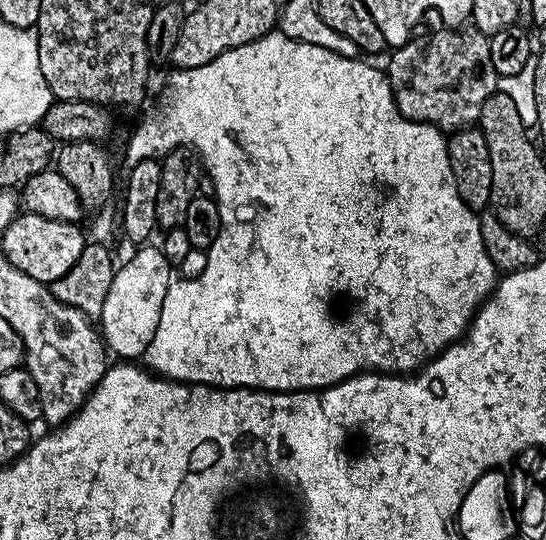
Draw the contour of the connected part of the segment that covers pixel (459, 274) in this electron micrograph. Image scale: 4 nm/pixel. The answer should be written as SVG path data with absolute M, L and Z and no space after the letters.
M274 30L274 31L271 31L271 32L268 32L268 34L266 34L266 35L265 35L265 36L261 36L261 37L260 37L260 38L258 38L258 40L252 40L252 42L250 42L250 44L244 44L244 45L243 45L243 46L235 46L235 47L234 47L234 48L229 48L229 49L227 49L227 51L225 51L225 52L224 52L224 53L223 53L223 54L219 54L219 55L218 55L218 56L216 56L216 57L215 57L215 58L211 58L211 62L207 62L207 63L206 63L206 64L204 64L204 65L203 65L203 66L195 66L195 67L194 67L194 68L179 68L179 69L176 69L176 70L173 70L173 71L170 71L170 73L171 73L171 74L170 74L170 76L169 76L169 85L167 85L167 86L166 86L166 88L165 88L165 97L163 97L163 98L162 98L162 100L161 100L161 105L159 105L159 106L158 106L158 108L157 108L157 112L153 112L153 113L151 113L151 114L150 114L150 116L149 116L149 117L147 117L147 118L146 118L146 120L145 120L145 121L143 121L143 122L142 122L142 124L141 124L141 125L139 125L139 126L138 126L138 128L137 128L137 129L135 129L135 130L134 130L134 132L133 132L133 137L131 137L131 138L130 138L130 140L129 140L129 145L127 145L127 146L126 146L126 148L125 148L125 160L126 160L126 162L127 162L127 163L126 163L126 165L129 165L129 166L132 166L132 165L134 165L134 164L138 164L138 163L139 163L139 162L143 162L143 161L144 161L144 160L155 160L155 159L158 159L158 157L160 157L160 156L161 156L161 155L162 155L162 154L164 154L164 153L166 153L166 152L169 152L169 151L171 151L171 150L172 150L172 149L173 149L173 148L183 148L183 147L186 147L186 148L192 148L192 149L193 149L193 151L194 151L194 152L196 152L196 153L197 153L197 155L198 155L198 157L199 157L199 159L200 159L200 161L201 161L201 163L202 163L202 165L203 165L203 168L204 168L204 171L205 171L205 172L206 172L206 173L208 173L208 174L209 174L209 175L210 175L210 176L211 176L211 179L212 179L212 181L213 181L213 183L214 183L214 184L215 184L215 199L216 199L216 201L217 201L217 205L218 205L218 206L219 206L219 218L220 218L220 219L221 219L221 232L220 232L220 234L219 234L219 235L217 235L217 237L216 237L216 238L215 238L215 242L214 242L214 243L213 243L213 245L211 245L211 247L209 247L209 248L208 248L208 250L207 250L207 251L208 251L208 254L209 254L209 257L208 257L208 258L207 258L207 270L203 270L203 274L199 274L199 278L195 278L195 279L194 279L194 280L185 280L185 281L184 281L184 282L180 282L180 283L181 283L181 284L177 284L177 282L173 282L173 283L170 283L170 286L169 286L169 289L168 289L168 290L167 290L167 298L163 298L163 310L162 310L162 311L161 311L161 313L160 313L160 314L159 314L159 326L158 326L158 327L157 327L157 329L156 329L156 330L155 330L155 338L154 338L154 339L153 339L153 341L152 341L152 342L150 342L150 344L149 344L149 345L148 345L148 346L147 346L147 350L146 350L146 351L145 351L145 354L144 354L144 357L143 357L143 364L144 364L144 367L145 367L145 368L146 368L146 369L148 369L148 371L150 371L150 372L152 372L152 373L154 373L154 374L156 374L156 375L157 375L157 376L158 376L158 377L161 377L161 378L168 378L168 379L170 379L170 380L177 380L177 381L179 381L179 382L180 382L180 384L206 384L206 386L208 386L208 387L209 387L209 388L251 388L251 389L254 389L254 390L260 390L260 391L263 391L263 392L271 392L271 393L274 393L274 394L296 394L296 393L299 393L299 392L312 392L312 391L314 391L314 390L320 390L320 389L323 389L323 388L330 388L330 387L331 387L331 386L335 386L335 385L336 385L336 384L338 384L338 383L339 383L339 382L343 382L343 381L344 381L344 380L350 380L350 379L351 379L351 378L352 378L352 377L353 377L353 376L360 376L360 375L361 375L361 373L362 373L362 372L379 372L379 373L382 373L382 374L413 374L413 373L416 373L416 372L417 372L417 371L418 371L418 370L420 370L420 369L422 369L422 368L424 368L424 367L425 367L425 365L426 365L426 364L428 364L428 363L429 363L429 361L431 361L431 360L433 360L433 359L434 359L434 358L435 358L435 357L437 357L437 356L439 356L439 355L441 355L441 353L442 353L442 352L444 352L444 351L445 351L445 349L447 349L447 348L450 348L450 347L451 347L451 345L452 345L452 344L455 344L455 343L457 343L457 341L458 341L458 340L460 340L460 339L462 339L462 337L464 337L464 336L465 336L465 335L466 335L466 333L468 333L468 330L469 330L469 326L470 326L470 324L472 324L472 323L473 323L473 317L474 317L474 316L476 316L476 314L477 314L477 309L478 309L478 308L480 308L480 307L481 307L481 305L482 305L482 304L484 304L484 302L485 302L485 300L486 300L486 299L487 299L487 298L488 298L488 296L490 296L490 295L491 295L491 293L492 293L492 291L493 291L493 289L494 289L494 287L495 287L495 285L496 285L496 283L497 283L497 281L498 281L498 279L499 279L499 269L498 269L498 268L496 268L496 267L495 267L495 265L493 265L493 263L492 263L492 262L491 262L491 258L490 258L490 257L489 257L489 255L488 255L488 254L487 254L487 250L486 250L486 249L485 249L485 247L484 247L484 246L483 246L483 234L482 234L482 233L481 233L481 217L480 217L480 215L478 215L478 213L477 213L477 212L476 212L476 211L474 211L474 209L472 209L472 208L468 208L468 206L466 206L466 205L465 205L465 203L464 203L464 202L463 202L463 198L459 198L459 190L458 190L458 189L457 189L457 187L456 187L456 186L455 186L455 174L454 174L454 173L453 173L453 171L452 171L452 170L451 170L451 162L450 162L450 161L449 161L449 146L448 146L448 143L447 143L447 136L446 136L446 133L445 133L445 132L444 132L444 131L442 131L442 129L440 129L440 128L437 128L437 127L435 127L435 125L433 125L433 124L418 124L418 123L417 123L417 121L415 121L415 120L409 120L409 119L407 119L407 118L406 118L406 116L403 116L403 115L401 115L401 112L400 112L400 111L399 111L399 109L398 109L398 108L397 108L397 103L396 103L396 102L395 102L395 98L394 98L394 97L393 97L393 88L392 88L392 86L391 86L391 85L390 85L390 84L389 84L389 77L388 77L388 75L386 75L386 73L385 73L385 72L384 72L384 71L382 71L382 69L381 69L381 72L380 72L380 70L379 70L379 69L377 69L377 68L376 68L376 66L375 66L375 65L373 65L373 64L368 64L368 62L367 62L367 61L365 61L365 60L361 60L361 59L365 59L365 58L354 58L354 57L352 57L352 56L340 56L340 55L339 55L339 54L335 54L335 53L334 53L334 52L332 52L332 51L331 51L331 50L323 50L323 46L311 46L311 45L310 45L310 44L308 44L308 43L307 43L307 42L299 42L299 41L298 41L298 40L296 40L296 39L295 39L295 38L287 38L287 34L283 34L283 33L282 33L282 32L281 32L281 31L280 31L280 30Z

